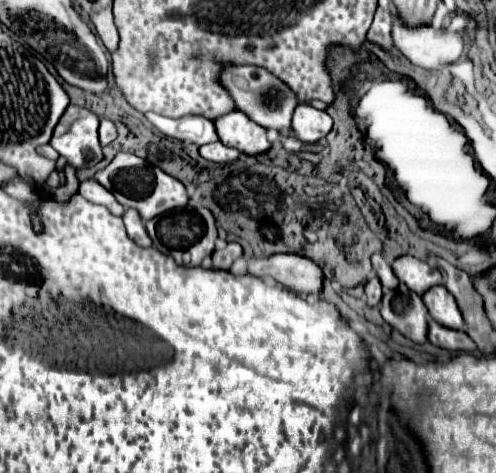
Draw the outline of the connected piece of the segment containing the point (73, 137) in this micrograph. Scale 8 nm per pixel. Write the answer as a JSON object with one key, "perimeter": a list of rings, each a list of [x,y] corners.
{"perimeter":[[[69,104],[55,126],[51,146],[75,168],[95,166],[103,158],[97,128],[99,122],[75,122],[75,106]]]}

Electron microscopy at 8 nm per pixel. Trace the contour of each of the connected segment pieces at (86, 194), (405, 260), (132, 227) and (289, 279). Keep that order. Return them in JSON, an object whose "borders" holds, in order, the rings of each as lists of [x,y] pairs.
{"borders":[[[[93,178],[79,184],[79,194],[81,194],[85,200],[93,202],[93,204],[107,206],[107,208],[111,210],[111,214],[115,214],[115,216],[123,216],[123,214],[125,214],[125,208],[115,200],[115,196],[113,196],[109,190],[105,190],[99,182],[95,182]]],[[[413,256],[395,258],[391,268],[393,268],[395,276],[403,284],[407,284],[411,290],[415,290],[417,294],[427,292],[435,284],[443,284],[441,272],[437,268],[431,268],[427,262],[423,262],[419,258],[413,258]]],[[[127,210],[127,214],[123,216],[123,222],[125,222],[125,228],[127,228],[127,234],[131,236],[131,240],[143,248],[151,246],[151,238],[147,236],[147,230],[145,230],[145,224],[143,220],[139,218],[139,214],[135,210]]],[[[275,254],[269,258],[251,258],[253,276],[269,276],[297,294],[319,294],[323,290],[323,270],[309,258],[297,254]]]]}

